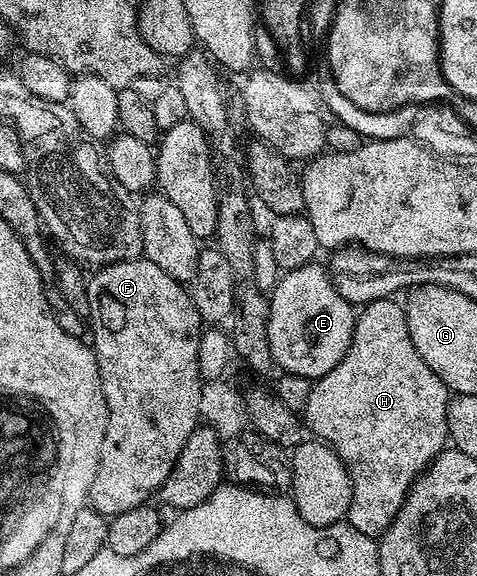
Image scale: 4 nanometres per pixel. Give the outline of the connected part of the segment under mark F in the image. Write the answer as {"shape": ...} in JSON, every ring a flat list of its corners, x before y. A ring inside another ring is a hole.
{"shape":[[144,257,124,259,94,270,88,280,90,301,88,330,93,331,91,350,97,355,99,377,107,401,107,433,99,469,89,490,88,506,112,517,127,509,144,507,158,494,177,462,188,437,202,418,199,345,203,324,186,284,175,281,159,265]]}

